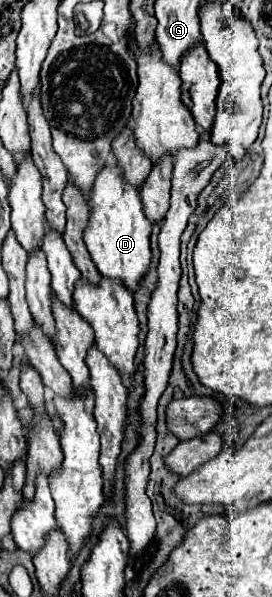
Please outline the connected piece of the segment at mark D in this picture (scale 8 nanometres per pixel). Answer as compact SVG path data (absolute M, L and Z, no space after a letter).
M108 163L94 181L88 205L90 205L90 223L84 231L84 241L92 255L94 265L98 267L102 277L116 279L122 285L126 285L126 289L136 293L152 263L152 249L150 249L152 225L144 217L138 191L122 179L120 169L116 165Z

